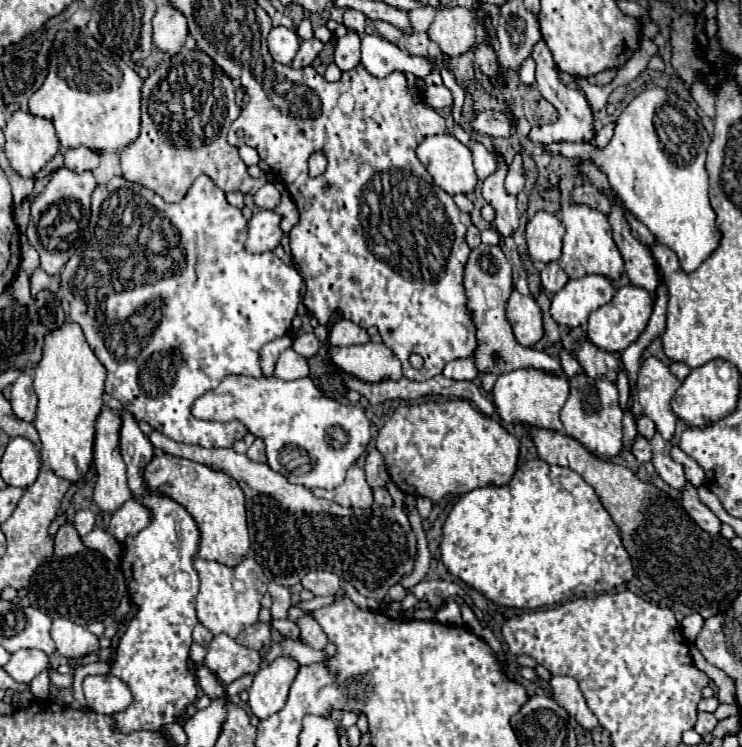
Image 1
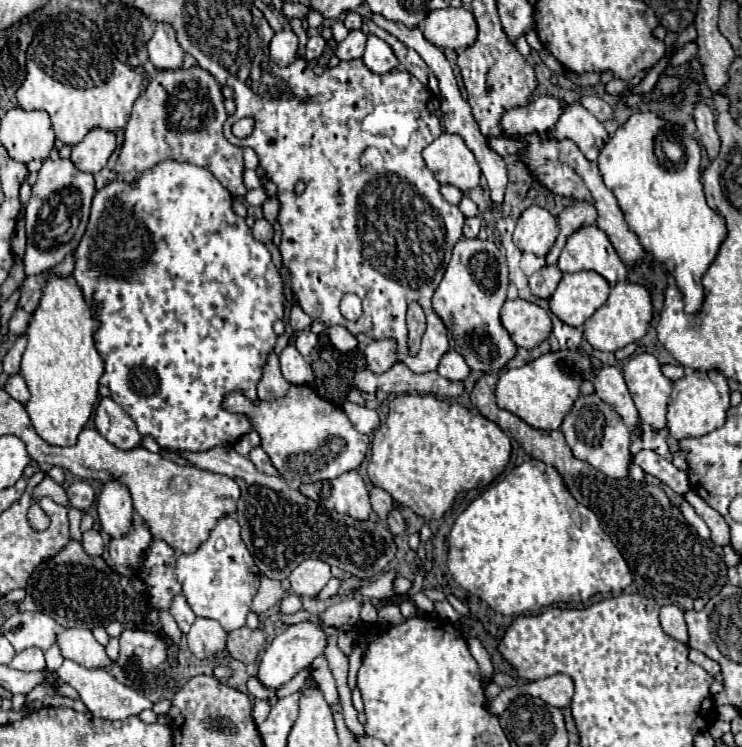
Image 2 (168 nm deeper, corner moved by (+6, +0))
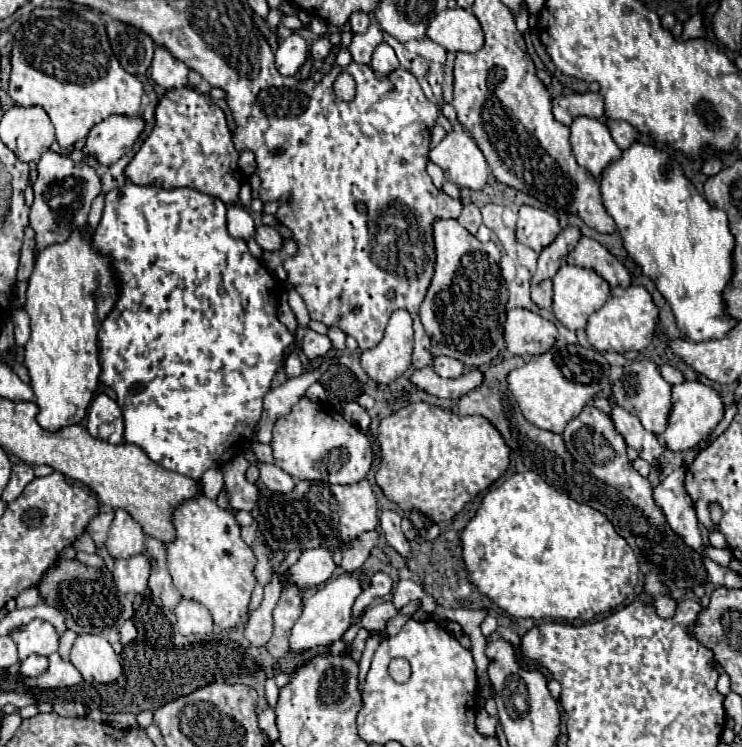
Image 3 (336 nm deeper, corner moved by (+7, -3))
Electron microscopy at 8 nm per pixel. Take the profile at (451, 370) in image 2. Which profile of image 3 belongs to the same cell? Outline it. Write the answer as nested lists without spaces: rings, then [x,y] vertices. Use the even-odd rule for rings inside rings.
[[[437,356],[435,358],[435,364],[433,364],[433,370],[441,376],[441,378],[459,378],[465,370],[465,366],[455,360],[455,358],[449,358],[449,356]]]

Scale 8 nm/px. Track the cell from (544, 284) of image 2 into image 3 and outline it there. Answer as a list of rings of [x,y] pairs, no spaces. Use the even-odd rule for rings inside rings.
[[[543,280],[535,286],[531,286],[531,300],[539,308],[551,308],[551,296],[553,296],[553,282],[551,280]]]

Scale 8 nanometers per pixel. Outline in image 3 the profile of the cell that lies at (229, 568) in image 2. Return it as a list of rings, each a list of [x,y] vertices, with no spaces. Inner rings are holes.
[[[199,496],[197,500],[185,502],[183,506],[175,510],[173,524],[177,528],[177,540],[167,544],[167,566],[169,566],[169,574],[173,578],[175,588],[181,592],[183,598],[195,600],[201,606],[205,606],[211,612],[219,628],[229,630],[229,628],[239,626],[247,618],[247,606],[251,600],[251,592],[257,584],[255,574],[253,574],[257,558],[255,558],[253,548],[243,542],[241,526],[237,524],[235,514],[231,510],[219,508],[215,500]]]

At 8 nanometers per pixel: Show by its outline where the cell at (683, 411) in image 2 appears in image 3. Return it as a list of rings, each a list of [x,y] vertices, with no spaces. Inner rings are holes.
[[[685,380],[683,384],[673,386],[673,410],[669,416],[667,430],[663,432],[665,444],[669,450],[689,450],[695,448],[723,418],[723,402],[715,388],[699,382]]]

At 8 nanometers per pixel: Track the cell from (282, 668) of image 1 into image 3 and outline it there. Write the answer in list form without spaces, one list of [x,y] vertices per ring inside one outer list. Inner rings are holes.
[[[341,574],[335,580],[319,586],[313,596],[307,598],[301,618],[295,622],[289,634],[289,648],[291,652],[309,652],[321,646],[331,646],[333,642],[341,640],[341,636],[351,626],[351,606],[355,598],[361,594],[361,584],[351,574]]]

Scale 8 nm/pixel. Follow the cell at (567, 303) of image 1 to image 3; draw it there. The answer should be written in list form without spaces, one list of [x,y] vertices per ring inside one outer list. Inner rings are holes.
[[[563,264],[553,278],[553,314],[569,330],[585,328],[587,318],[597,312],[609,296],[609,284],[593,270]]]

